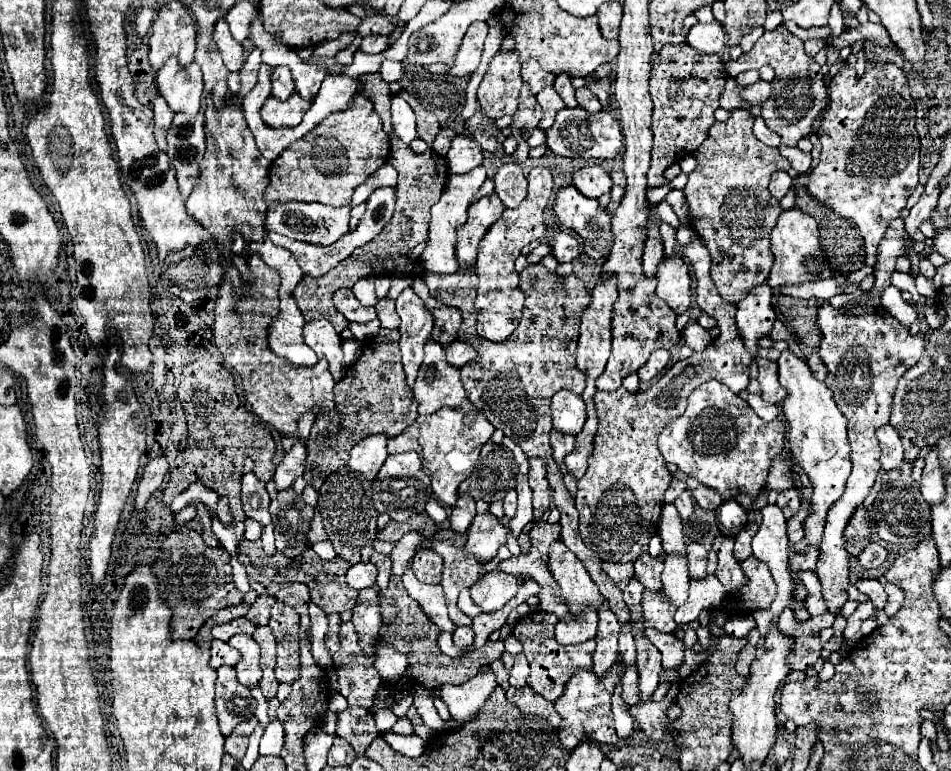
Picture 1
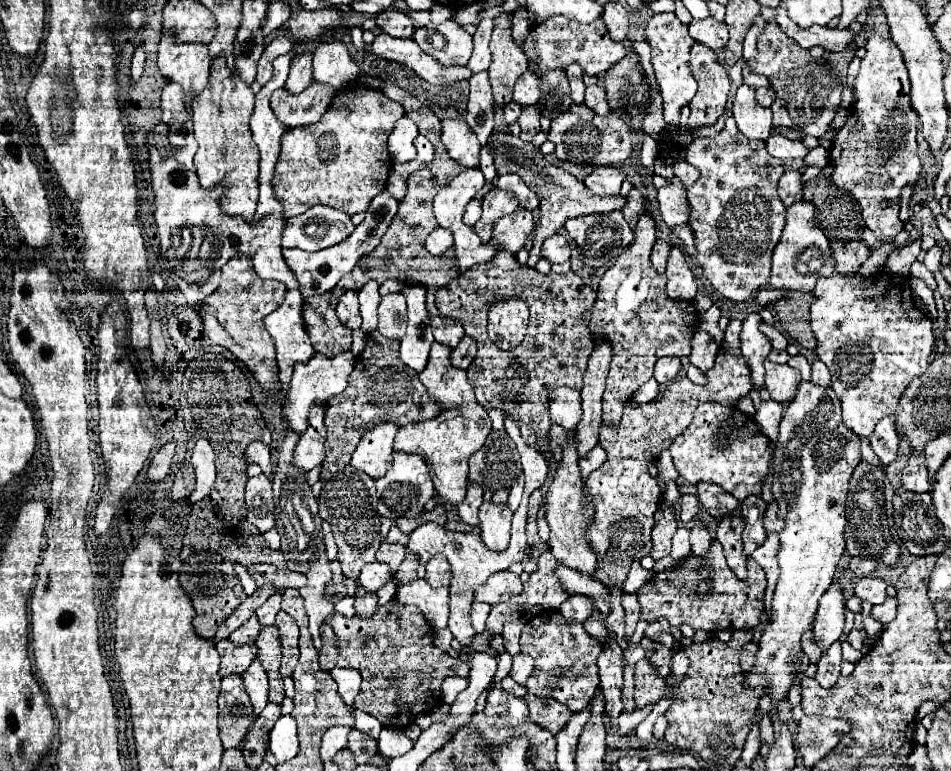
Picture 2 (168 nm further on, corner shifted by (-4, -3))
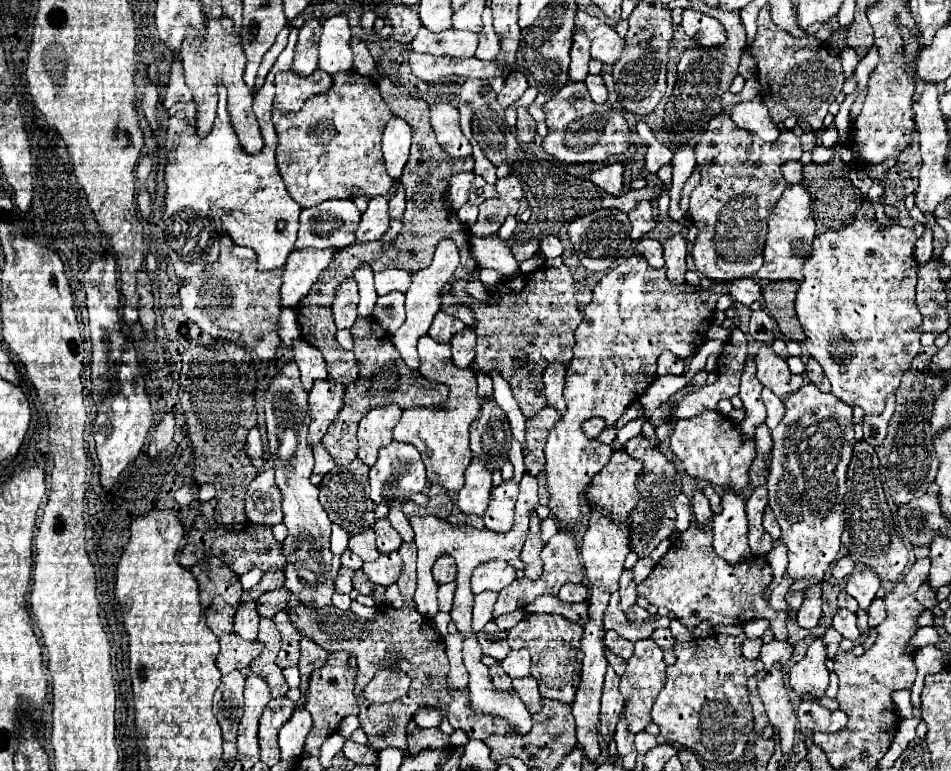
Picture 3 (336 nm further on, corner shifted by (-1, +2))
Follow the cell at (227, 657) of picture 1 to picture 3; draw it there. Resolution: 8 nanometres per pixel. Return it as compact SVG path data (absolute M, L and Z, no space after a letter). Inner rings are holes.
M236 634L220 636L220 654L216 658L216 666L222 674L230 674L234 670L244 670L250 662L262 652L260 642L246 642Z

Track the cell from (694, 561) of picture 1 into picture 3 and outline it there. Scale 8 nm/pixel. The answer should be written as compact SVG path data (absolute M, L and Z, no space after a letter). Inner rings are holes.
M696 490L692 496L692 512L694 512L694 520L696 520L696 524L700 524L700 528L710 524L710 520L712 520L710 504L700 490Z

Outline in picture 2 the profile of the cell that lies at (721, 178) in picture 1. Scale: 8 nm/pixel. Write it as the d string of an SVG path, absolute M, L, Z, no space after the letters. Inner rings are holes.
M727 117L725 129L715 137L699 137L687 147L687 161L701 171L701 179L687 189L687 199L691 205L689 225L695 233L697 263L703 269L703 275L711 285L725 297L735 303L749 301L755 291L765 289L771 275L771 251L775 249L783 225L785 225L785 205L777 195L777 183L781 175L789 169L801 169L803 159L781 161L767 153L765 141L747 139L739 129L733 117Z

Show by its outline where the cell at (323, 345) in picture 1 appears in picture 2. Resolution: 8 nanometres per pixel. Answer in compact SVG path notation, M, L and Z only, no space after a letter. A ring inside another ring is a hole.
M315 353L307 363L297 363L295 365L291 387L287 391L287 399L289 401L283 407L283 411L289 417L289 425L293 427L295 433L301 435L305 431L307 419L309 419L309 411L311 411L311 405L315 401L325 403L325 399L329 399L333 395L339 395L347 387L347 377L353 371L353 363L355 363L353 353L343 353L343 355L337 355L335 359L327 359L325 355Z

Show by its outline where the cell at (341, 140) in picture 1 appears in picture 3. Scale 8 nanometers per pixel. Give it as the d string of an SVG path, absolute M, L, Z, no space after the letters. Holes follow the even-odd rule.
M340 72L332 76L332 88L324 94L316 94L304 102L304 106L298 112L282 114L274 108L272 122L278 132L278 150L276 150L276 162L278 172L286 184L288 194L302 206L318 206L320 202L334 200L334 198L358 198L358 196L380 196L386 194L392 188L392 178L386 172L380 140L382 130L386 122L392 118L392 110L388 104L380 98L378 86L372 78L360 76L356 72Z

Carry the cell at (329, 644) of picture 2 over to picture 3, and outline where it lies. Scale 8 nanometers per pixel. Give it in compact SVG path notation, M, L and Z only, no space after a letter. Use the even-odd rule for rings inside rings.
M302 638L300 640L300 674L302 674L302 682L300 682L300 690L304 692L308 678L312 674L312 670L318 670L320 666L324 666L324 662L328 660L328 652L320 646L316 646L316 642L312 642L312 638Z

